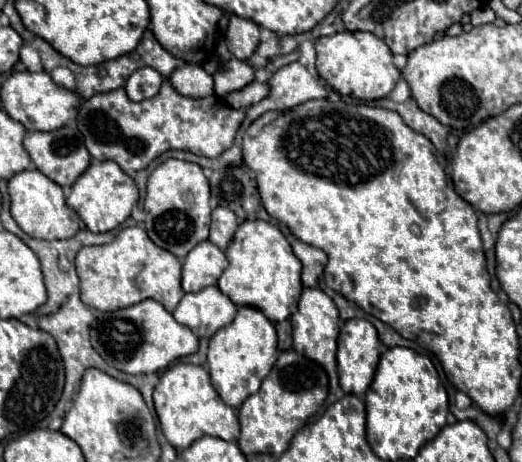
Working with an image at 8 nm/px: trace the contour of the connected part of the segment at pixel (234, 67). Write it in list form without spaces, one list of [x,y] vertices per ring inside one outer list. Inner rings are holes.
[[[232,57],[214,73],[214,93],[224,99],[232,91],[244,89],[254,81],[254,69],[246,61]]]

